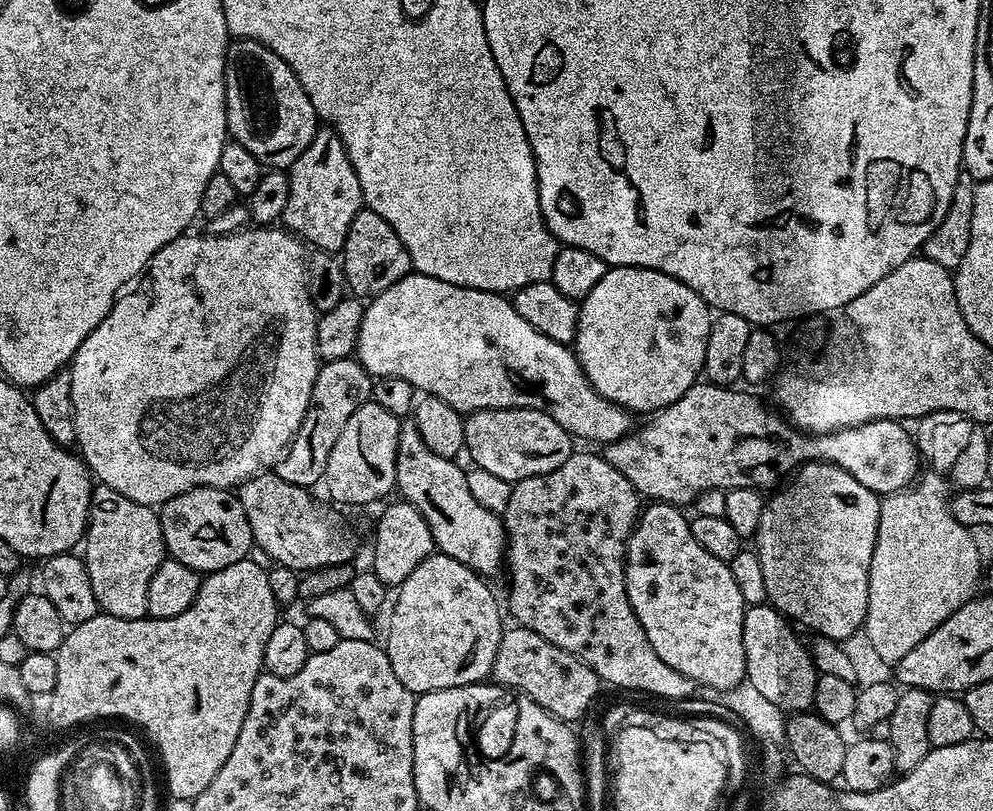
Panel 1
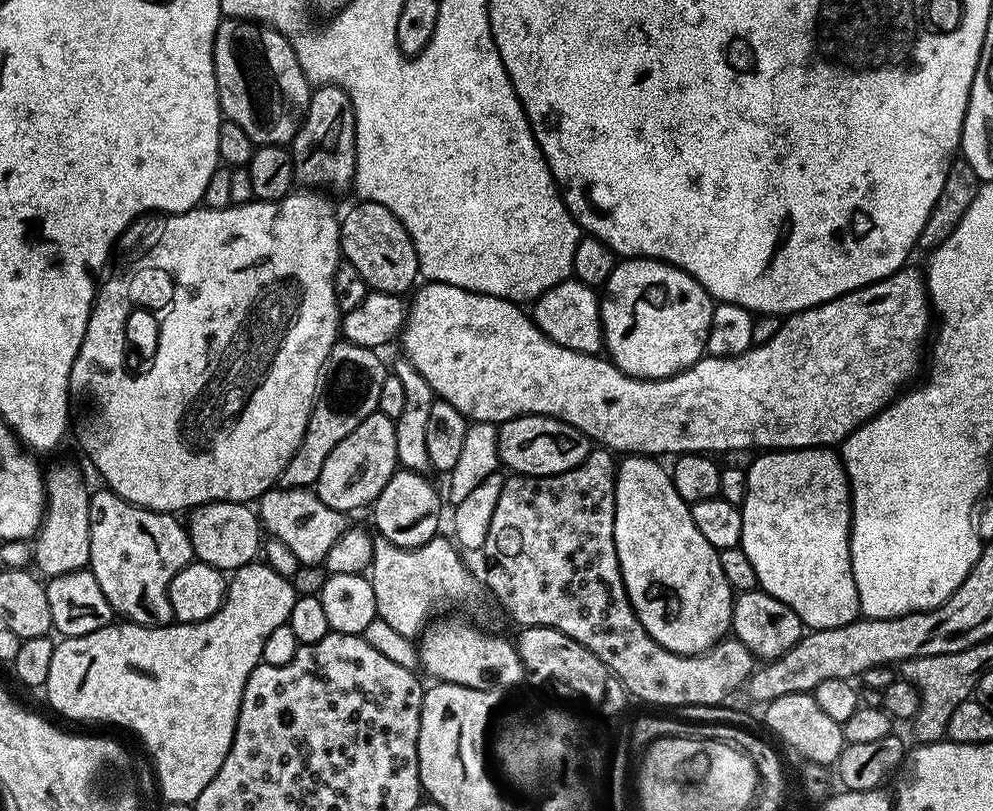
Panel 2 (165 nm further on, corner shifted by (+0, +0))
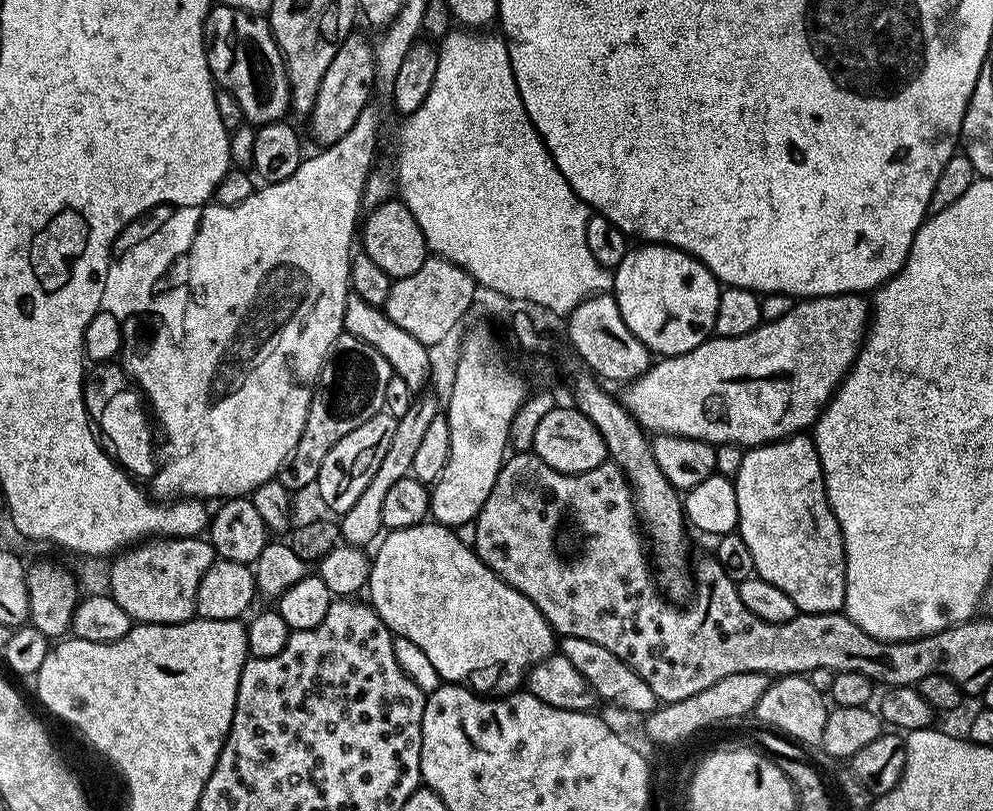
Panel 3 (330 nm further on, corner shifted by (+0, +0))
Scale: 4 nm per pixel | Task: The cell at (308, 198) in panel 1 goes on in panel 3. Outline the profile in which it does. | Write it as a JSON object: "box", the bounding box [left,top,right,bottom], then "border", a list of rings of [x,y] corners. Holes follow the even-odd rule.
{"box":[314,30,377,146],"border":[[[354,30],[342,42],[342,46],[338,46],[338,54],[334,54],[334,62],[330,62],[326,75],[322,78],[322,86],[318,86],[314,117],[316,116],[316,140],[320,146],[338,142],[338,138],[348,133],[350,126],[358,122],[358,114],[369,107],[368,95],[377,84],[373,41],[368,41],[360,30]]]}

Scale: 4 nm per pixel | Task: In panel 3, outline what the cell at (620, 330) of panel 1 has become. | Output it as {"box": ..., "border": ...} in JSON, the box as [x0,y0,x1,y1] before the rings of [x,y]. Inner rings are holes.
{"box":[614,242,722,357],"border":[[[647,242],[636,247],[614,269],[614,295],[626,326],[657,357],[694,350],[713,335],[722,291],[720,281],[703,262],[682,250]]]}

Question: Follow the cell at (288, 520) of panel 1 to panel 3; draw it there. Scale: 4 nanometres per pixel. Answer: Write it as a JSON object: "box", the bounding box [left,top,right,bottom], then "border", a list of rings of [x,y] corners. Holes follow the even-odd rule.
{"box":[367,522,549,694],"border":[[[425,522],[393,528],[383,533],[375,548],[376,556],[374,552],[368,569],[367,599],[391,632],[410,638],[410,642],[425,652],[434,670],[438,670],[441,681],[488,694],[491,688],[511,680],[516,686],[523,685],[529,670],[549,656],[548,623],[544,615],[536,611],[534,602],[530,602],[526,594],[514,590],[502,577],[496,576],[494,570],[485,566],[449,525]]]}

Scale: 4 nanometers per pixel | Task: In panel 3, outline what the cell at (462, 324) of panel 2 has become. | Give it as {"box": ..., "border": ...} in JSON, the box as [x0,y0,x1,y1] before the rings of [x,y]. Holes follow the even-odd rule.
{"box":[623,294,870,450],"border":[[[860,294],[804,298],[793,303],[790,314],[761,323],[750,334],[716,336],[686,354],[657,359],[625,387],[623,406],[649,433],[694,438],[713,446],[738,444],[747,450],[807,433],[860,352],[870,323],[870,304],[864,300]]]}

